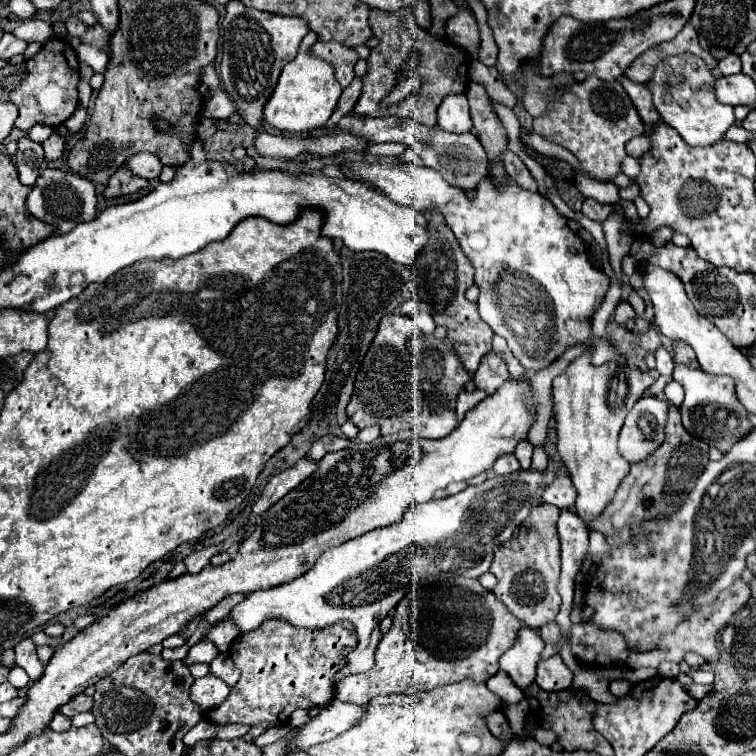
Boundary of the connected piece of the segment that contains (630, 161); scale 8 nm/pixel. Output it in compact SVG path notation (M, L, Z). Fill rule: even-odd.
M626 156L626 158L624 158L624 162L622 162L622 170L624 170L624 174L626 174L626 176L630 176L632 180L636 180L636 178L638 178L638 174L640 174L640 164L638 164L638 160L636 160L636 158Z

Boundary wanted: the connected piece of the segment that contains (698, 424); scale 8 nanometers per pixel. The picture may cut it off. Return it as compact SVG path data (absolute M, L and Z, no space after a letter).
M676 364L674 366L674 380L684 386L686 398L684 398L682 406L680 406L682 426L694 438L700 438L700 440L704 440L708 444L714 444L714 446L718 446L720 452L724 452L744 432L748 432L752 428L752 424L748 422L746 408L736 400L734 382L730 378L708 376L702 370L696 370L696 368L690 368L690 366L684 366L684 364Z

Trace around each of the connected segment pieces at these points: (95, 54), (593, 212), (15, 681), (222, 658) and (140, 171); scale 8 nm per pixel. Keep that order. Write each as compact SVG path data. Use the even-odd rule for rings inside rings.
M80 44L80 48L76 50L76 54L78 54L78 60L90 64L94 72L104 72L104 68L108 64L108 54L104 50L88 46L88 44Z
M586 198L584 204L582 204L582 214L588 216L590 220L604 222L604 220L610 216L610 212L612 212L614 208L616 208L616 206L606 206L606 204L596 202L594 198Z
M14 666L10 670L8 681L17 689L26 687L30 681L28 674L19 666Z
M218 654L212 662L210 662L210 672L218 678L222 678L228 686L234 686L240 678L240 670L232 664L232 660L226 654Z
M140 152L140 154L134 154L132 158L128 158L128 162L124 164L128 170L132 170L132 174L140 176L140 178L146 178L146 180L152 180L160 174L162 170L162 164L158 160L158 156L154 154L148 154L148 152Z

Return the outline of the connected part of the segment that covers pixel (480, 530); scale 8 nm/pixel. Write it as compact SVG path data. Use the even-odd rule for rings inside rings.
M534 468L518 470L506 476L488 474L488 478L482 484L468 486L456 496L414 504L398 524L372 530L364 536L344 542L342 546L326 550L304 576L268 590L256 590L248 594L248 598L242 604L230 610L226 620L236 624L242 634L256 630L264 620L286 620L288 624L302 626L302 628L324 628L338 620L350 620L358 632L358 646L356 650L350 652L348 666L334 676L334 682L338 682L348 674L366 672L374 664L374 652L382 638L378 624L402 600L402 596L412 586L426 584L440 574L460 574L464 578L476 578L488 572L496 548L500 548L512 536L512 532L526 520L530 510L538 506L542 496L540 490L544 488L542 486L544 478L546 478L546 470L534 470Z

